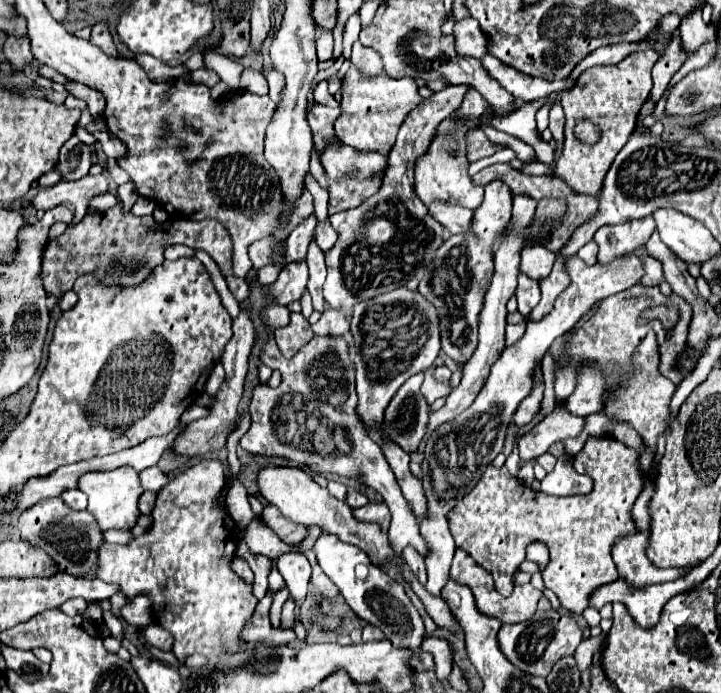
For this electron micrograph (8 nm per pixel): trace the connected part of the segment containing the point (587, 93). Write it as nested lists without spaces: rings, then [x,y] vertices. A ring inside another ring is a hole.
[[[643,50],[631,52],[619,64],[613,66],[593,66],[577,78],[577,84],[571,92],[561,94],[561,106],[565,110],[567,122],[565,122],[565,142],[555,168],[555,176],[565,180],[575,192],[591,196],[599,194],[611,162],[615,160],[619,150],[627,144],[627,138],[635,130],[639,110],[647,100],[647,96],[651,94],[653,88],[651,68],[658,58],[655,50]],[[583,118],[601,126],[603,134],[597,144],[583,144],[581,140],[575,138],[573,128]]]

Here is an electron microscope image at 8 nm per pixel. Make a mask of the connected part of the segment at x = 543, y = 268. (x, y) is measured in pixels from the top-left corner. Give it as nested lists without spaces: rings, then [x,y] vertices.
[[[529,246],[523,250],[523,256],[521,256],[521,272],[529,274],[531,278],[535,278],[539,282],[543,276],[549,274],[553,262],[555,262],[553,252],[549,252],[547,248]]]

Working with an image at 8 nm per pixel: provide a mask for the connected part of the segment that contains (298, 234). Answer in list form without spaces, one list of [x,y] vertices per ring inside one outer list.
[[[311,216],[305,224],[299,224],[297,230],[291,232],[289,240],[285,242],[287,252],[285,252],[285,262],[283,264],[291,264],[291,262],[297,262],[297,260],[305,258],[305,252],[307,252],[307,246],[311,242],[311,234],[313,234],[315,224],[317,224],[317,218]]]

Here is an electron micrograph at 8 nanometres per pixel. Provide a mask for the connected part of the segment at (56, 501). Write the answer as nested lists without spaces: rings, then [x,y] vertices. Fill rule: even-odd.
[[[49,498],[21,512],[17,528],[23,540],[43,548],[49,556],[53,556],[53,560],[59,564],[59,570],[79,578],[95,578],[95,574],[91,574],[91,570],[95,570],[95,550],[99,550],[105,540],[103,530],[99,530],[99,524],[91,512],[71,510],[61,498]]]

